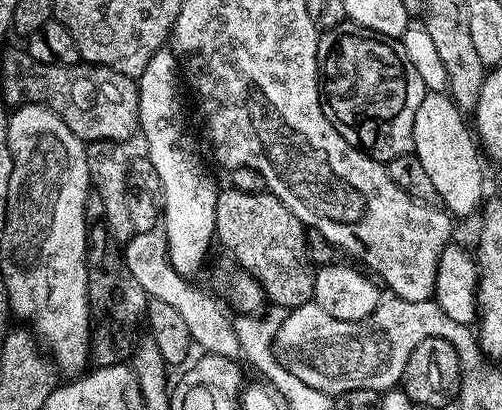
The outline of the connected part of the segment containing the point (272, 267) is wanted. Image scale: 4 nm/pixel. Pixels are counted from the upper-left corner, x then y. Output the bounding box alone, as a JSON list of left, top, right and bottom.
[215,186,315,310]

